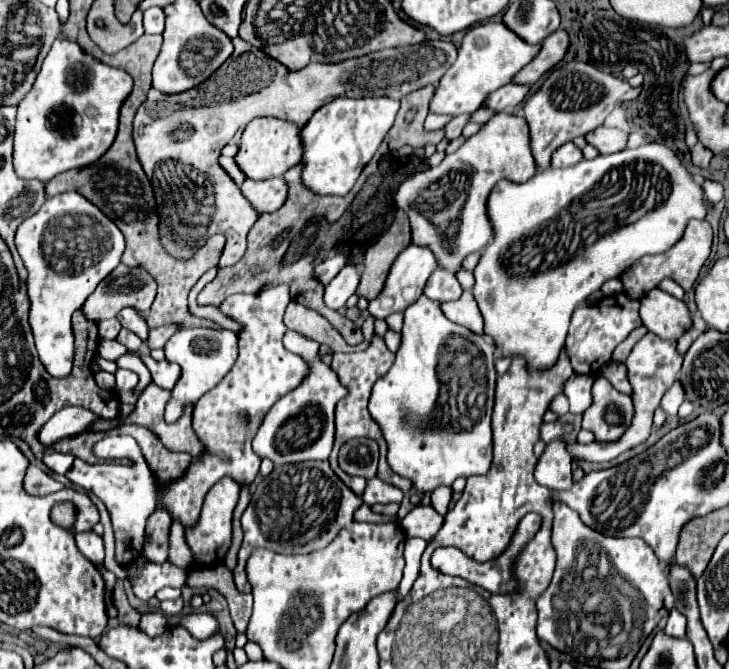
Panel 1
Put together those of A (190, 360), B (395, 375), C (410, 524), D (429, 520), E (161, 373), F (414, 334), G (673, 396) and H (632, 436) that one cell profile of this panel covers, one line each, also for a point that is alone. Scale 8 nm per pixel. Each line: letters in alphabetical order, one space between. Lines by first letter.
A
B F
C D
E
G
H

